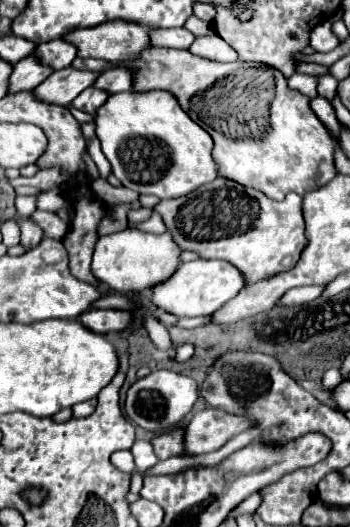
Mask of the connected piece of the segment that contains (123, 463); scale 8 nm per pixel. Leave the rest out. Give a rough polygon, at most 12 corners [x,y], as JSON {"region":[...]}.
{"region":[[129,450],[113,454],[113,466],[121,472],[135,472]]}

